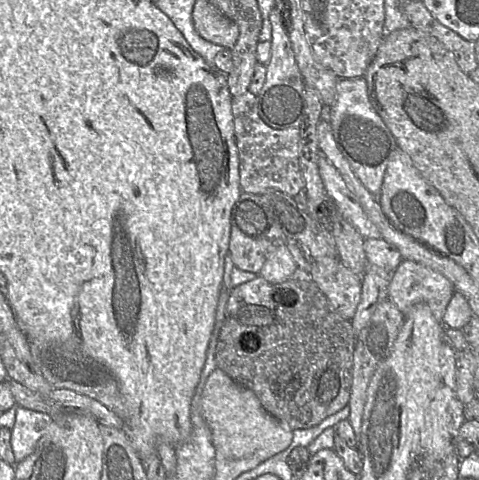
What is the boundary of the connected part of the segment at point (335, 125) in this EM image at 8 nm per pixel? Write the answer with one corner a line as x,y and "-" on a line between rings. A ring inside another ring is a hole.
363,77
340,79
336,86
334,103
325,108
324,118
331,127
339,150
357,178
378,199
387,165
398,145
369,100
366,80

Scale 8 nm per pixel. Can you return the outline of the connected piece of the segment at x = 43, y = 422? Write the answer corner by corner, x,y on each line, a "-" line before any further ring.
17,407
10,439
16,462
33,453
38,441
53,422
53,418
46,413

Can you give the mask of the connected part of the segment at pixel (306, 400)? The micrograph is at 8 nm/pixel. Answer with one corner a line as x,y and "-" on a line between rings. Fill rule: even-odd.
299,268
290,278
282,283
271,283
262,276
258,276
230,290
225,309
225,321
217,340
215,360
218,369
222,370
238,384
252,390
270,415
283,426
294,431
316,426
348,405
351,396
355,342
356,335
351,321
343,318
335,311
325,294
314,282
309,269

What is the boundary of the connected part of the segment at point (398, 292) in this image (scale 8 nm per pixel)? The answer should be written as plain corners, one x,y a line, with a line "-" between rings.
403,259
390,275
389,299
400,312
406,314
415,304
425,303
440,324
455,292
449,279
415,261

